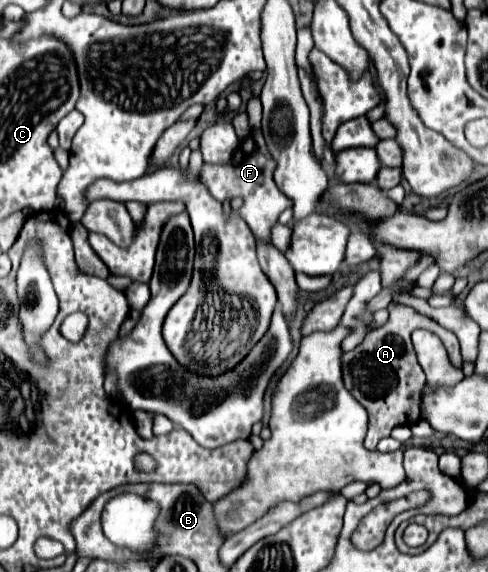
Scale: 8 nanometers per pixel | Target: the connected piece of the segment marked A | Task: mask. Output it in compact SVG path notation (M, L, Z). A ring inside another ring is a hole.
M392 303L388 309L390 309L388 321L376 331L370 331L354 351L342 355L344 385L358 399L358 403L362 403L368 411L370 429L364 439L366 449L376 449L378 441L384 437L390 437L396 425L410 425L420 419L420 391L426 385L426 375L418 365L418 359L410 341L410 333L414 329L422 327L436 333L444 343L444 347L448 349L450 363L456 369L462 369L460 345L452 331L444 329L428 315L418 313L414 307Z

